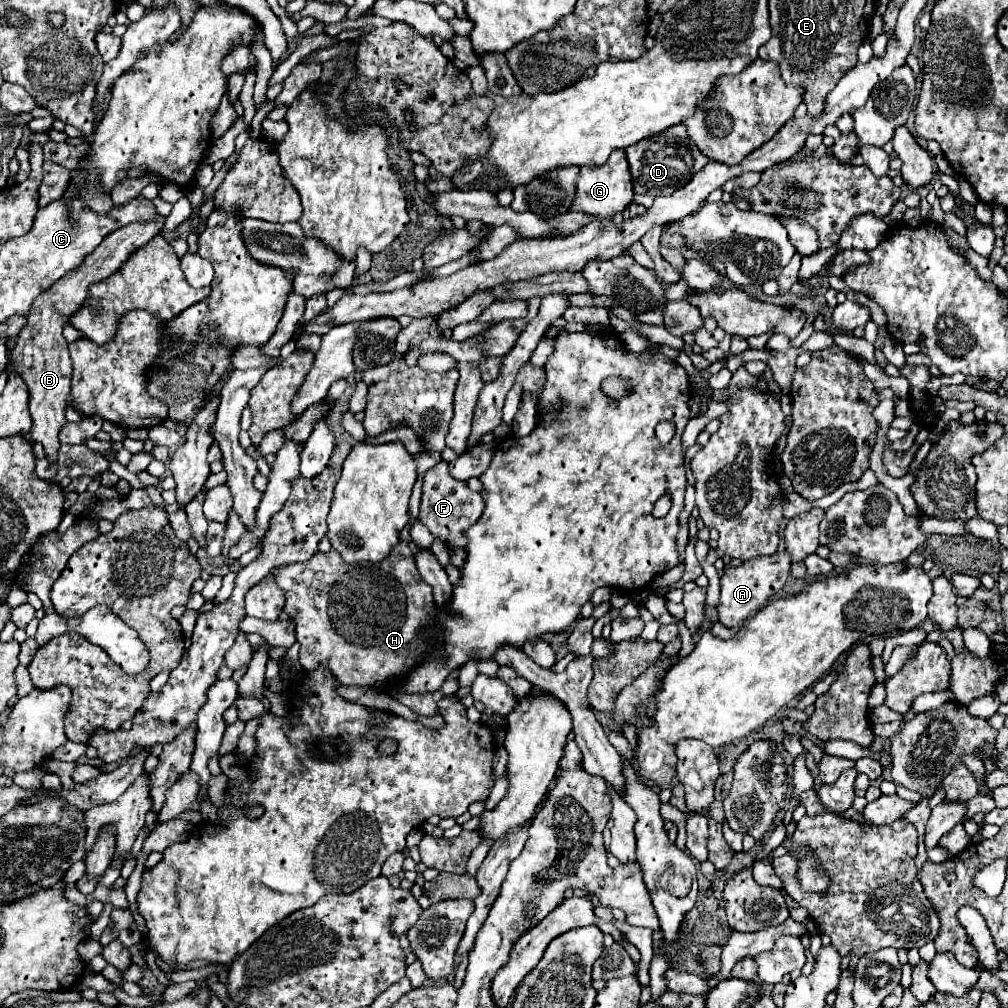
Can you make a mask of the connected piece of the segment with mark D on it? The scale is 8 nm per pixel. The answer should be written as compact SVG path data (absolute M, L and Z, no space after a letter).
M678 123L658 133L658 137L646 137L646 141L638 141L638 145L630 145L630 149L626 149L626 155L628 155L628 163L632 171L634 193L650 195L650 197L668 195L676 191L678 187L686 185L710 161L690 141L684 123Z

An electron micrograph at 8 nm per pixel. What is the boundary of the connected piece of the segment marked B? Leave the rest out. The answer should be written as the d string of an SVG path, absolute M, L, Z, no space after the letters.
M158 215L158 217L154 217L154 221L134 223L134 225L126 225L122 229L112 231L94 249L94 253L90 253L84 259L84 263L78 269L66 273L58 283L54 283L50 289L46 289L46 293L36 297L34 305L30 307L28 323L20 331L18 341L12 349L12 369L14 369L14 373L20 373L22 381L28 387L28 393L30 393L30 401L28 401L28 409L32 415L30 437L44 445L46 457L52 463L56 463L56 457L58 457L58 447L60 447L58 433L60 433L62 425L66 425L64 409L68 407L70 375L72 375L72 361L70 361L70 353L68 353L68 343L62 337L62 327L64 327L64 323L70 321L70 315L74 311L78 311L80 305L84 303L88 287L92 283L98 283L98 281L110 277L112 273L116 273L122 267L122 263L130 257L130 253L134 253L138 247L146 245L152 237L156 237L164 229L164 221L166 221L166 217Z

